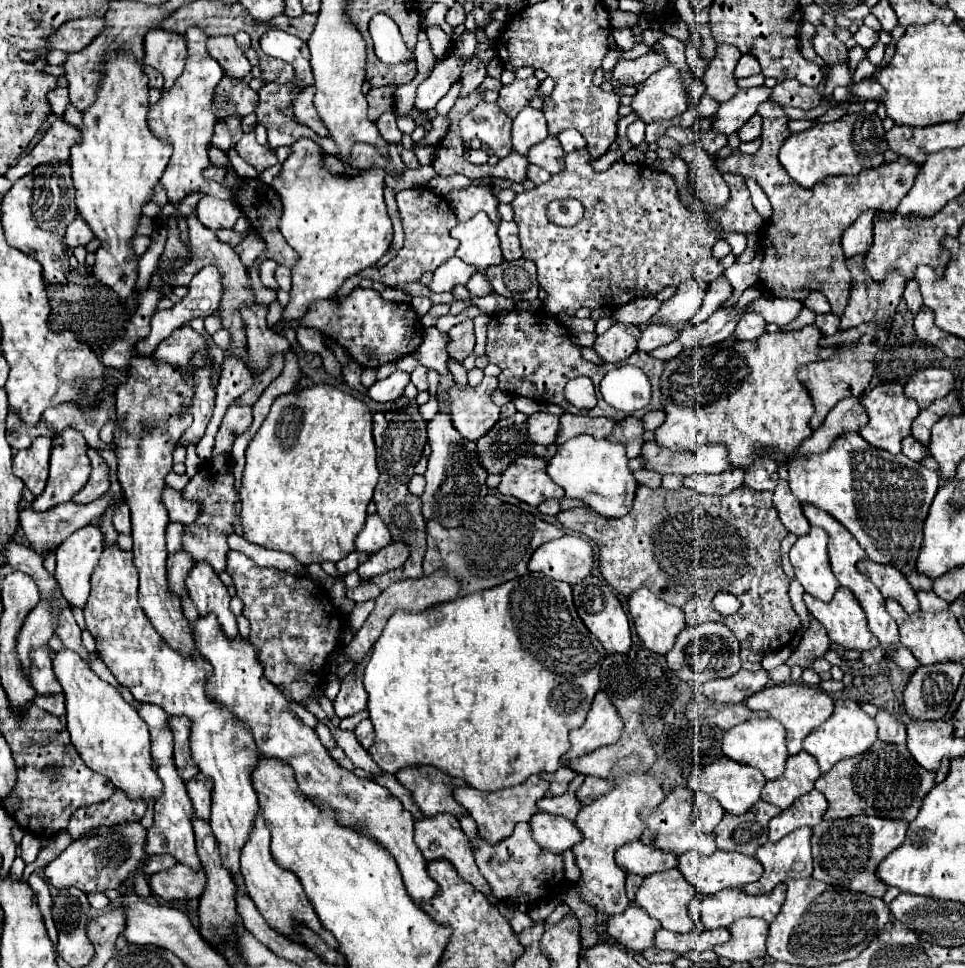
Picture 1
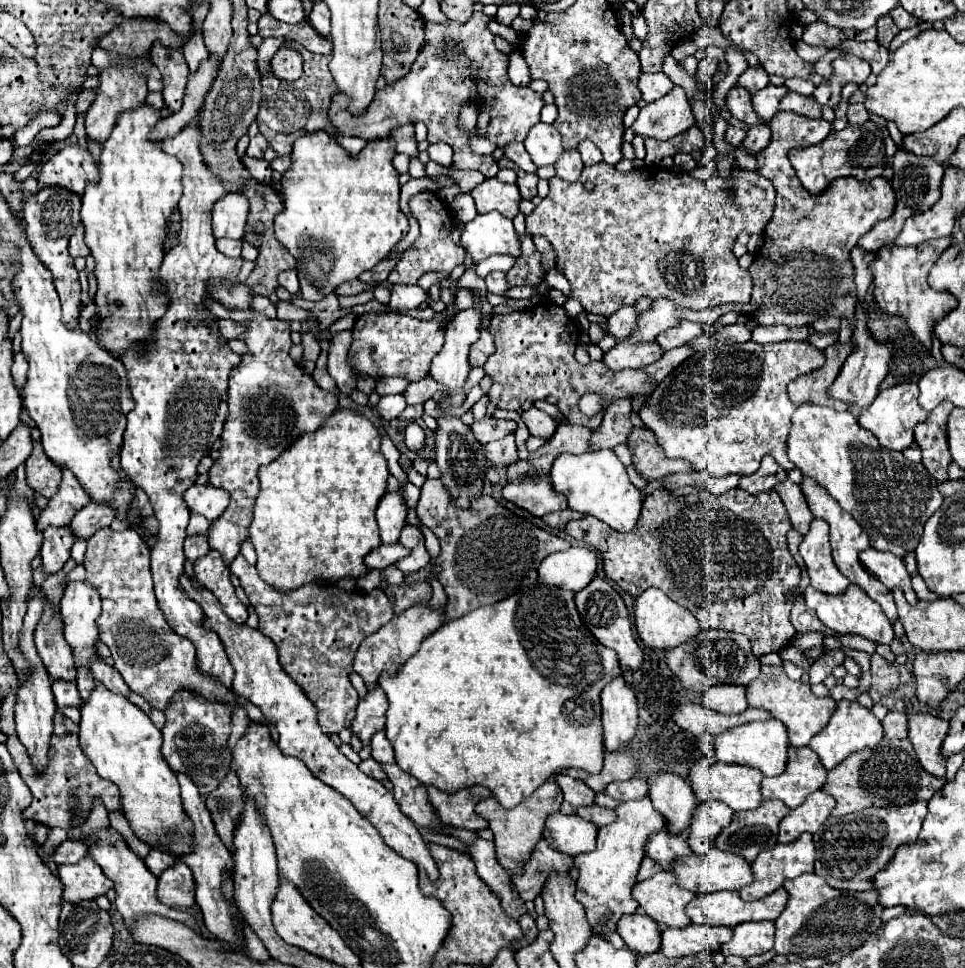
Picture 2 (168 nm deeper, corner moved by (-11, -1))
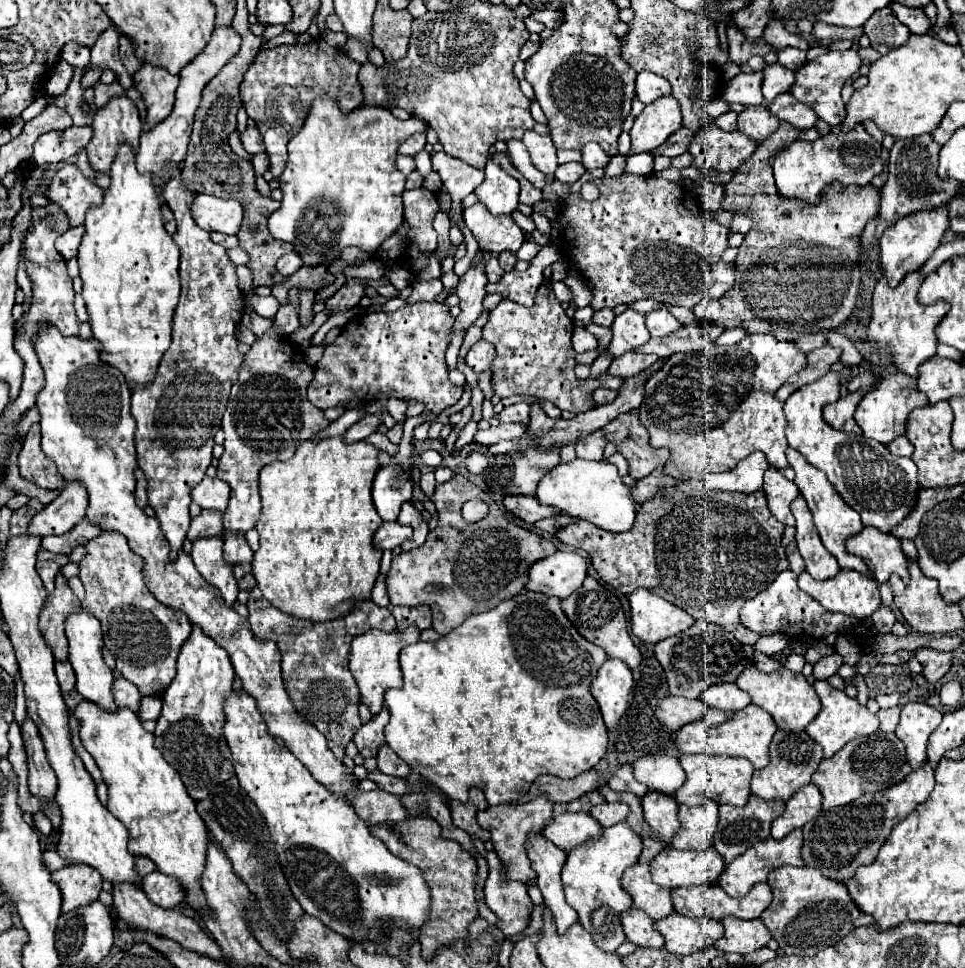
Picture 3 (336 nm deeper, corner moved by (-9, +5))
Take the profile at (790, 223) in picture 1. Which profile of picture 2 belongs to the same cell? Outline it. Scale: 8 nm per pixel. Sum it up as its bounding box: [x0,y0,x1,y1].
[741,111,895,327]

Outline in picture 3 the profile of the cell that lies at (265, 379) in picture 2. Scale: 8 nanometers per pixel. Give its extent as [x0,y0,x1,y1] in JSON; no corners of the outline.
[217,329,329,533]

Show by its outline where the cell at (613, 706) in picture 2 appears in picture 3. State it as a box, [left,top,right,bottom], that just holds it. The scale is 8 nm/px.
[589,659,633,729]

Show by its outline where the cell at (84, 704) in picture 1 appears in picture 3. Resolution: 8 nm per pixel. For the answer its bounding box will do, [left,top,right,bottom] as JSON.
[73,701,209,915]

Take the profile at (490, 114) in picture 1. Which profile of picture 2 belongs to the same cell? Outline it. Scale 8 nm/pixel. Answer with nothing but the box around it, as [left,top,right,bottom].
[505,143,537,173]

